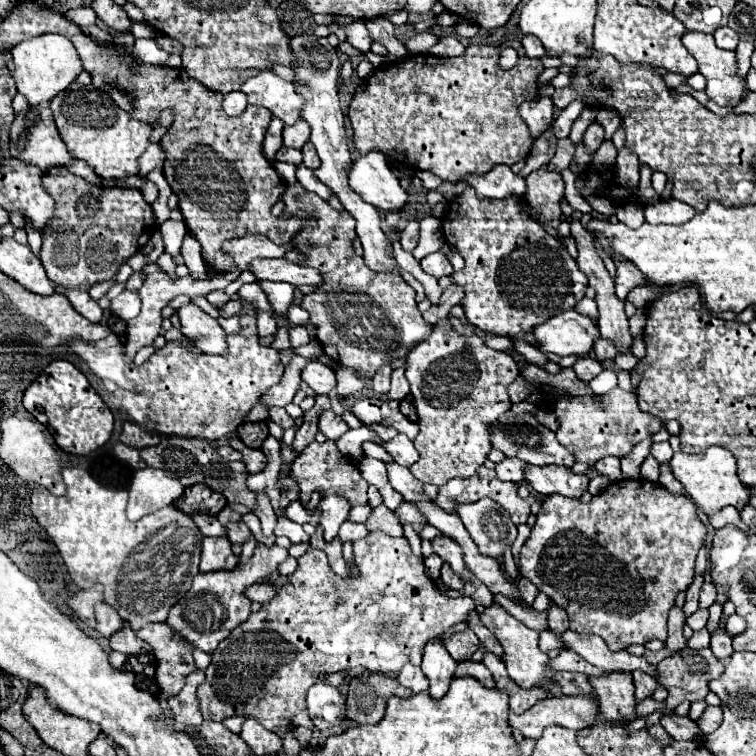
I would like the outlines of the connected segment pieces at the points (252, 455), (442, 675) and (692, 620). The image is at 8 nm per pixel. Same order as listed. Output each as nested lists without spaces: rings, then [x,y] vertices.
[[[230,438],[230,446],[244,456],[244,464],[246,464],[246,470],[248,470],[250,474],[256,474],[256,472],[264,470],[264,466],[266,466],[266,456],[264,456],[262,450],[248,448],[248,446],[246,446],[242,440],[238,440],[238,438]]]
[[[434,638],[424,648],[422,658],[422,672],[430,680],[430,696],[442,698],[448,692],[448,686],[454,678],[456,660],[448,654],[440,638]]]
[[[696,610],[688,620],[686,624],[692,628],[692,630],[702,630],[708,622],[708,610]]]

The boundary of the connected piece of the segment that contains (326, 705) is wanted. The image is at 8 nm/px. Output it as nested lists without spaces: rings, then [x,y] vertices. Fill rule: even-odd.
[[[316,682],[308,690],[308,712],[318,730],[340,726],[346,718],[346,704],[338,688]]]

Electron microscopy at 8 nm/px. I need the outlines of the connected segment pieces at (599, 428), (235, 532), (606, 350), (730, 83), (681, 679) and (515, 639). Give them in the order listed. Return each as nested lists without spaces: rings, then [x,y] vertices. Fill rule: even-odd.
[[[614,388],[612,392],[604,394],[602,400],[590,396],[558,398],[554,404],[548,404],[548,408],[558,416],[560,422],[556,432],[558,442],[576,456],[576,462],[586,462],[590,466],[602,456],[626,456],[636,442],[652,438],[652,434],[656,434],[662,426],[662,422],[638,408],[634,392],[624,392],[622,388]]]
[[[228,522],[226,524],[226,536],[228,536],[228,540],[232,544],[244,544],[244,540],[250,536],[250,530],[248,530],[248,526],[244,522],[238,522],[238,524]]]
[[[598,338],[596,346],[594,346],[594,352],[596,352],[596,360],[598,360],[598,362],[614,360],[614,358],[616,358],[616,348],[610,346],[610,342],[604,340],[604,338]]]
[[[686,32],[682,42],[708,80],[708,98],[720,106],[736,106],[746,90],[746,80],[738,76],[736,54],[720,50],[714,36],[704,32]]]
[[[684,648],[668,658],[664,658],[660,664],[658,664],[658,682],[662,686],[666,686],[668,690],[668,698],[666,698],[666,704],[668,704],[668,710],[666,712],[656,712],[656,714],[650,714],[646,718],[646,722],[650,722],[650,726],[658,724],[662,714],[672,714],[674,708],[676,708],[680,702],[688,700],[688,702],[698,702],[698,700],[704,700],[706,694],[710,692],[708,690],[708,682],[714,680],[714,678],[720,678],[724,672],[724,664],[710,652],[710,648],[700,648],[700,650],[692,650],[692,648]]]
[[[492,602],[492,606],[484,608],[484,612],[480,614],[482,624],[486,624],[488,630],[492,630],[492,634],[496,636],[496,640],[500,642],[500,646],[504,648],[504,664],[508,668],[510,678],[520,686],[520,688],[532,688],[534,684],[544,686],[552,696],[560,696],[562,692],[558,690],[558,686],[552,680],[546,680],[544,672],[550,670],[548,666],[548,656],[544,652],[540,652],[538,648],[538,632],[526,628],[522,622],[518,622],[512,614],[508,614],[498,602]]]

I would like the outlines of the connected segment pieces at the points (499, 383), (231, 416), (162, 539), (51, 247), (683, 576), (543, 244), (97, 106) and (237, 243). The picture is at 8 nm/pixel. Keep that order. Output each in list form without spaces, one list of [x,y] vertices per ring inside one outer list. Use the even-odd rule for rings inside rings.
[[[448,316],[440,318],[432,334],[408,354],[406,378],[420,416],[420,434],[414,440],[420,460],[410,468],[414,478],[444,486],[452,478],[472,476],[492,450],[488,424],[512,406],[506,388],[518,374],[510,354],[488,348],[478,336],[458,334]]]
[[[240,310],[238,316],[240,332],[226,334],[228,350],[224,354],[204,354],[198,348],[186,350],[184,342],[166,342],[166,346],[156,350],[142,366],[126,364],[126,376],[136,388],[118,388],[114,396],[128,416],[150,432],[198,436],[210,442],[236,432],[260,396],[278,384],[284,374],[280,352],[258,344],[256,312]],[[190,354],[200,356],[190,362]]]
[[[64,468],[62,476],[68,488],[66,496],[58,498],[36,486],[30,508],[56,544],[74,584],[82,590],[96,582],[102,584],[106,602],[122,620],[130,622],[132,630],[148,622],[166,622],[170,608],[198,574],[200,542],[204,538],[198,526],[172,504],[140,522],[130,522],[126,518],[126,490],[102,486],[82,468]]]
[[[50,168],[42,186],[54,198],[54,216],[42,232],[40,262],[56,286],[76,288],[110,280],[124,260],[140,252],[154,230],[154,214],[136,188],[100,188],[70,174],[66,168]]]
[[[642,478],[640,480],[618,480],[618,482],[612,482],[606,490],[602,490],[598,496],[594,496],[586,504],[582,504],[574,498],[564,498],[560,494],[546,496],[546,500],[542,502],[542,508],[536,516],[536,524],[532,526],[532,534],[520,550],[520,574],[522,574],[522,578],[528,578],[538,588],[538,592],[544,592],[556,606],[560,606],[568,612],[572,632],[596,634],[596,636],[604,638],[604,642],[608,644],[608,648],[612,652],[618,652],[618,650],[628,648],[630,644],[646,644],[648,640],[654,640],[654,638],[658,638],[662,642],[666,640],[668,610],[674,606],[676,594],[686,590],[692,584],[694,562],[696,562],[696,556],[698,556],[700,548],[704,546],[704,542],[706,542],[706,526],[698,518],[696,504],[688,496],[672,494],[666,488],[662,488],[660,484],[648,482],[648,480],[642,480]]]
[[[466,188],[450,202],[446,210],[444,236],[446,242],[452,244],[464,258],[462,272],[454,272],[450,280],[464,290],[462,306],[468,314],[468,320],[484,332],[498,336],[524,334],[534,326],[544,324],[548,318],[574,308],[574,304],[584,298],[588,284],[576,260],[568,256],[564,244],[558,238],[550,236],[532,216],[524,212],[518,196],[508,196],[502,200],[478,200],[474,188]]]
[[[70,86],[52,98],[50,110],[54,114],[58,132],[74,158],[86,160],[100,178],[128,178],[138,174],[138,156],[148,148],[152,124],[130,118],[128,112],[116,106],[116,102],[94,86]]]
[[[262,234],[242,236],[238,240],[228,240],[222,244],[222,252],[228,254],[240,270],[248,270],[250,260],[254,258],[282,258],[286,250],[292,250],[292,242],[284,246],[276,246]]]

